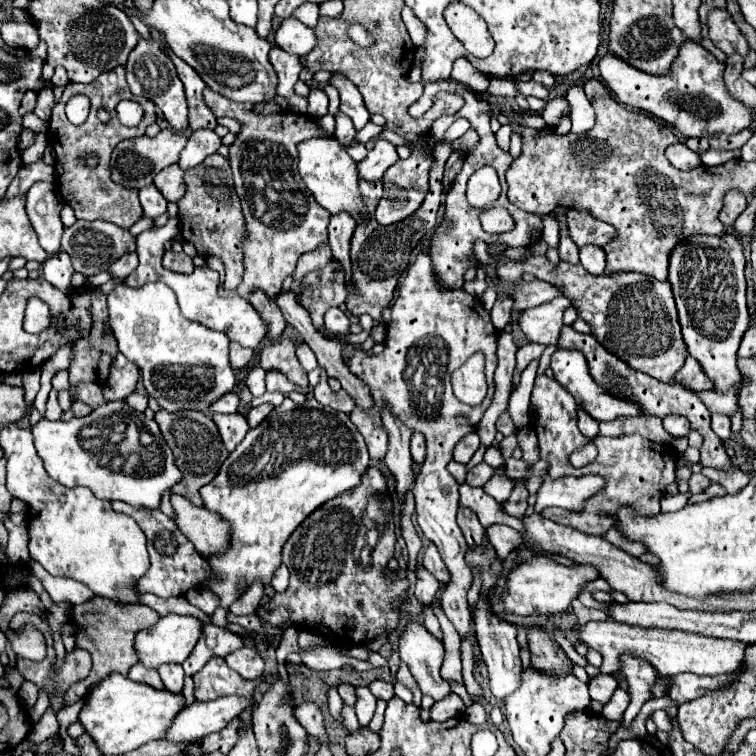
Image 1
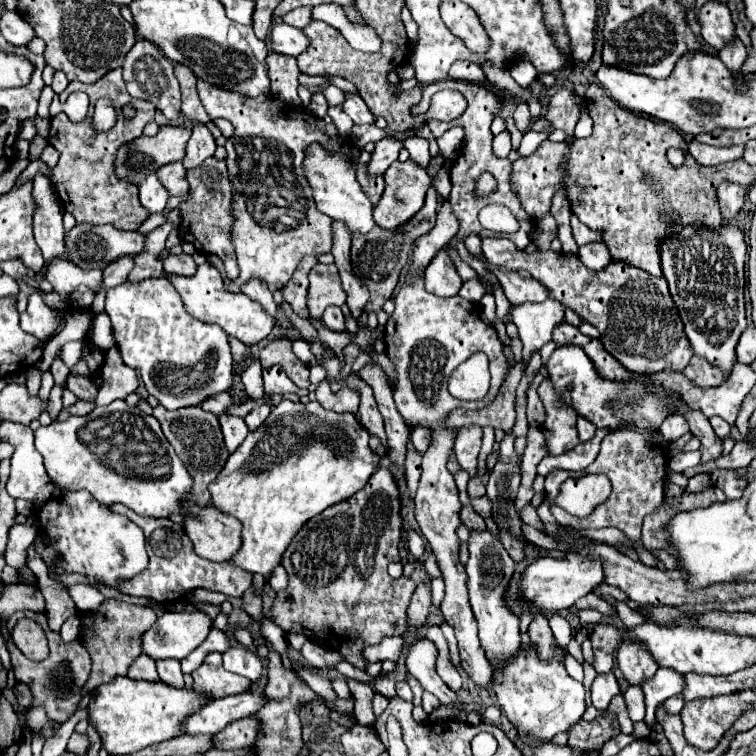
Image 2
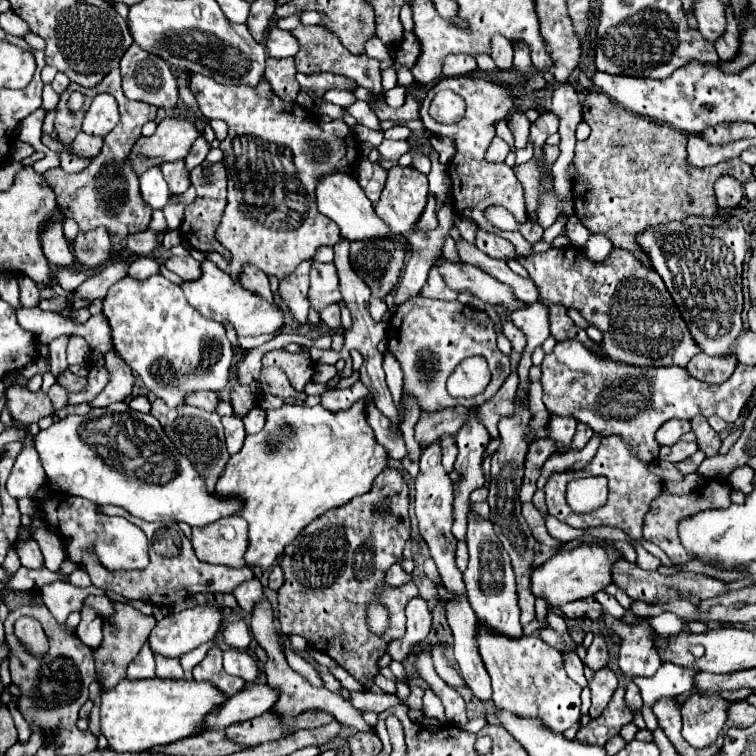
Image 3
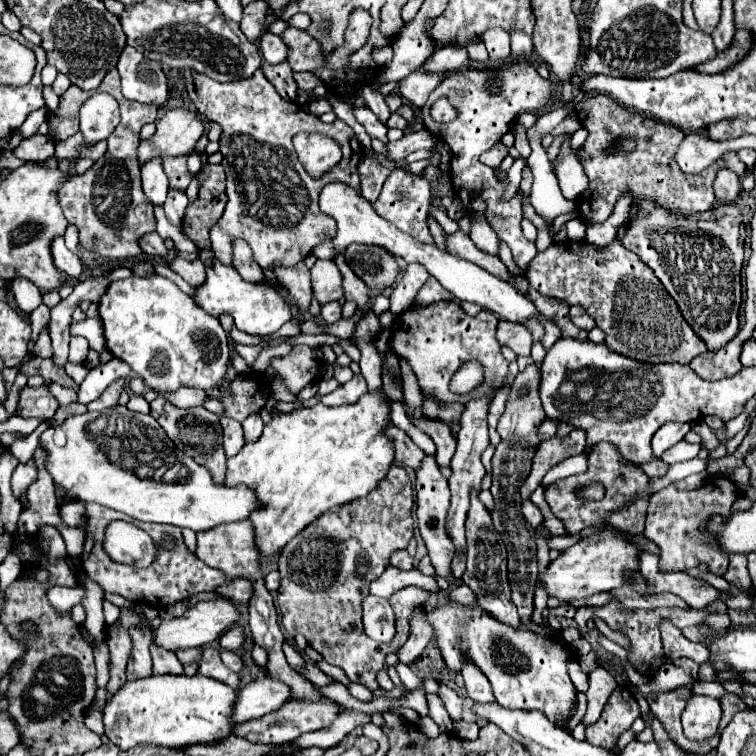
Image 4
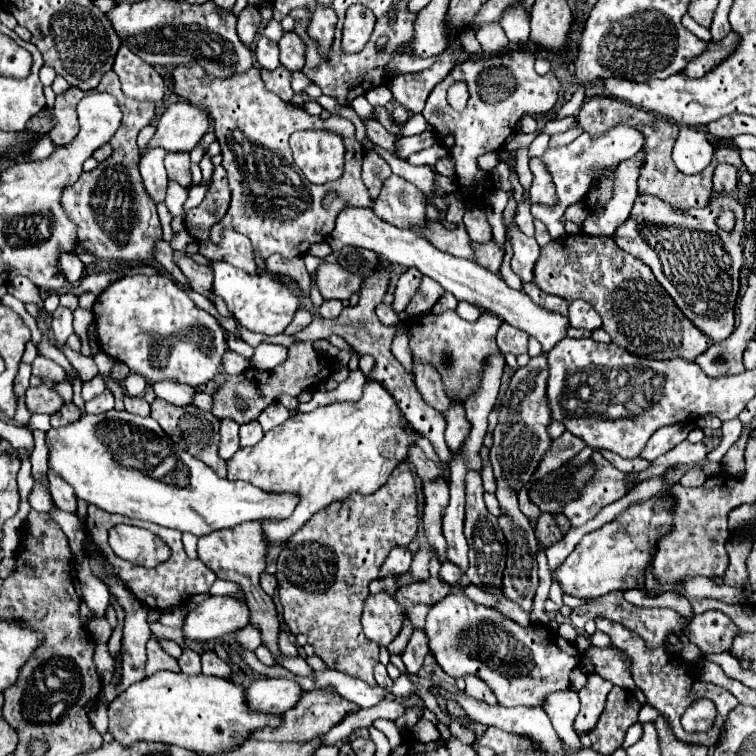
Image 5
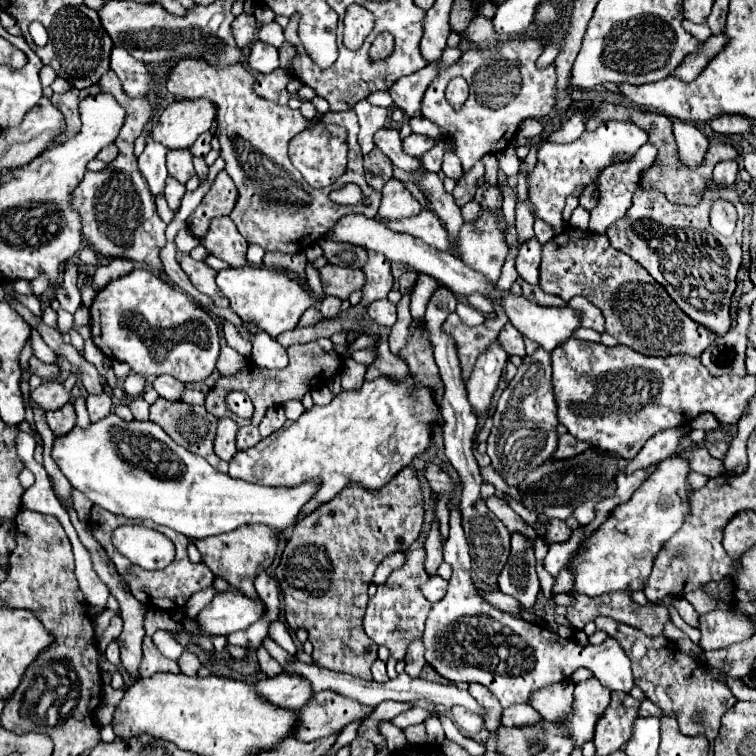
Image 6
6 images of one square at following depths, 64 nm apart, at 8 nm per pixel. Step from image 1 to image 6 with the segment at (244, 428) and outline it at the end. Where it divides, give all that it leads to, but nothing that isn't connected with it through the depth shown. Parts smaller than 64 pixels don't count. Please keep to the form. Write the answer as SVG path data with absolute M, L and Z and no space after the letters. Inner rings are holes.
M224 418L218 422L218 430L214 438L214 452L226 462L230 462L232 456L236 454L236 430L238 426L230 418Z

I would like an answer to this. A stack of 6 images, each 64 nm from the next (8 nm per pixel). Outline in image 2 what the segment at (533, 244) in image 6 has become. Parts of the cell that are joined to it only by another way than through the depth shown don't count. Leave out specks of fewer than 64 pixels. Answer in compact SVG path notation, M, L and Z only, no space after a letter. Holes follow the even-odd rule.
M440 80L436 84L430 84L424 88L424 110L416 110L416 114L424 114L428 110L428 104L430 104L430 98L432 94L436 92L436 88L454 88L458 90L466 100L468 100L468 108L466 112L454 120L454 122L440 122L440 120L428 120L426 124L430 126L432 134L435 138L439 138L448 130L448 128L454 128L454 126L460 126L464 128L464 140L462 140L462 150L458 154L458 158L454 160L452 168L450 168L450 180L452 180L452 192L450 192L450 198L448 202L452 204L452 210L460 222L460 230L456 234L456 238L466 238L470 232L476 232L478 236L492 236L492 234L498 234L498 232L490 232L486 228L480 226L478 222L478 212L482 208L482 204L488 204L488 202L498 202L498 204L504 204L510 208L510 212L516 216L516 220L520 222L520 230L514 232L514 234L504 234L504 238L512 240L520 250L524 250L526 246L530 244L530 230L534 228L534 220L524 212L524 208L520 206L520 200L516 200L516 190L510 186L510 170L512 170L512 164L510 160L500 160L492 154L492 132L490 132L490 124L492 120L500 114L500 106L502 106L502 100L498 94L494 94L492 90L484 88L484 86L478 86L478 84L470 84L470 82L462 82L462 80ZM482 172L490 172L496 180L496 190L488 196L476 196L476 180L480 178Z

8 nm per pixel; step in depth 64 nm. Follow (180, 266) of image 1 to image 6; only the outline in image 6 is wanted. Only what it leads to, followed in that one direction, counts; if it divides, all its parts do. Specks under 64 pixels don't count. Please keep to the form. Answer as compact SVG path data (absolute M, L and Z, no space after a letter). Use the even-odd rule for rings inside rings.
M188 254L182 256L180 266L182 266L182 270L188 274L190 282L192 282L202 294L210 296L218 306L228 306L228 298L224 298L222 292L218 294L218 286L216 286L216 282L214 282L216 270L212 270L206 262L194 260L194 258L188 256Z

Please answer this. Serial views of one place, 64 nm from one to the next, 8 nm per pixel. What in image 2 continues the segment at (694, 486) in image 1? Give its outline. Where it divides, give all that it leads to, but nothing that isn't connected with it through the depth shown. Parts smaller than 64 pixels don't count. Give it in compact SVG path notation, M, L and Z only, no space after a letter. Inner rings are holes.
M706 473L697 474L688 480L684 494L698 493L711 486L710 475Z

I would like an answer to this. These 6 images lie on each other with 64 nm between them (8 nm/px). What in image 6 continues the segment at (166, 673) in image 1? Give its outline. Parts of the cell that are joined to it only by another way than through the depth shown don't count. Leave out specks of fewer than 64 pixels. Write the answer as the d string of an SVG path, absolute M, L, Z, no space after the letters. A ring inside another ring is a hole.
M146 636L142 644L142 662L140 662L138 672L140 672L142 678L146 678L146 676L154 676L156 672L174 672L174 674L178 674L180 668L178 668L176 660L164 658L158 652L158 648L154 646L152 639Z

